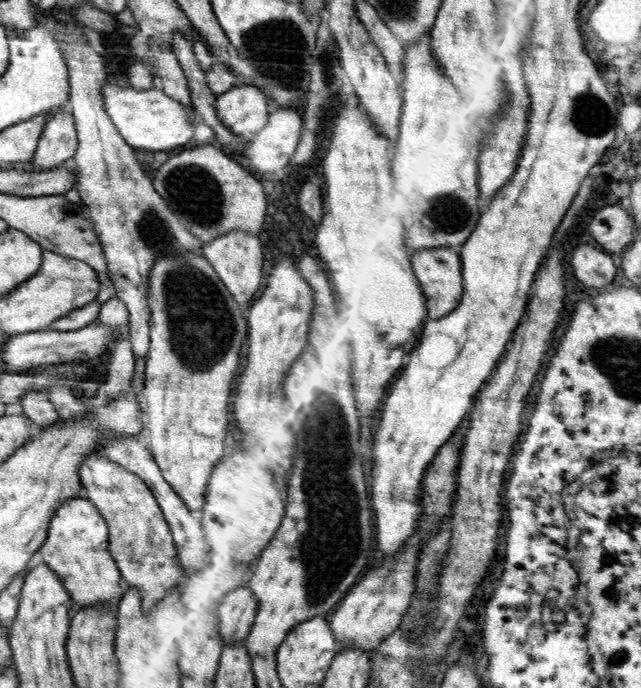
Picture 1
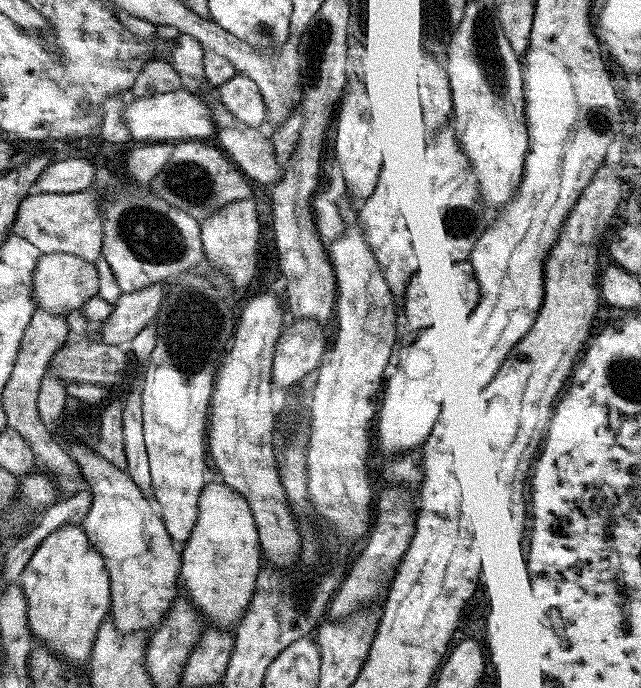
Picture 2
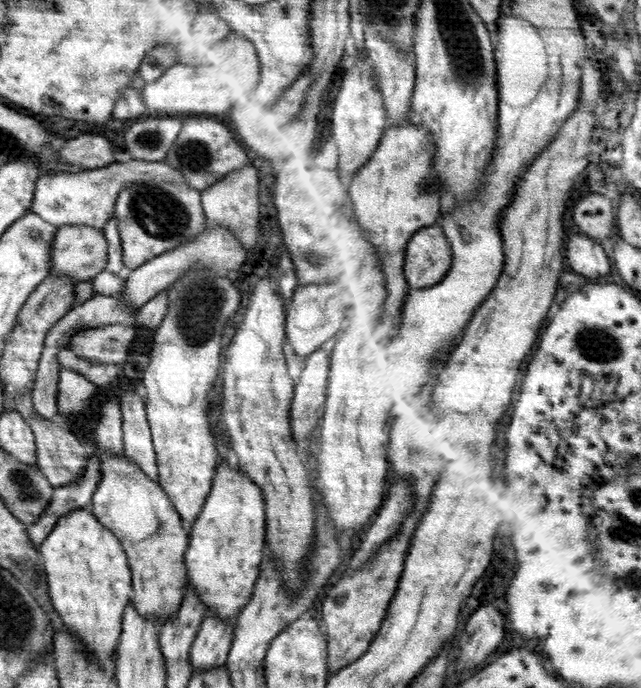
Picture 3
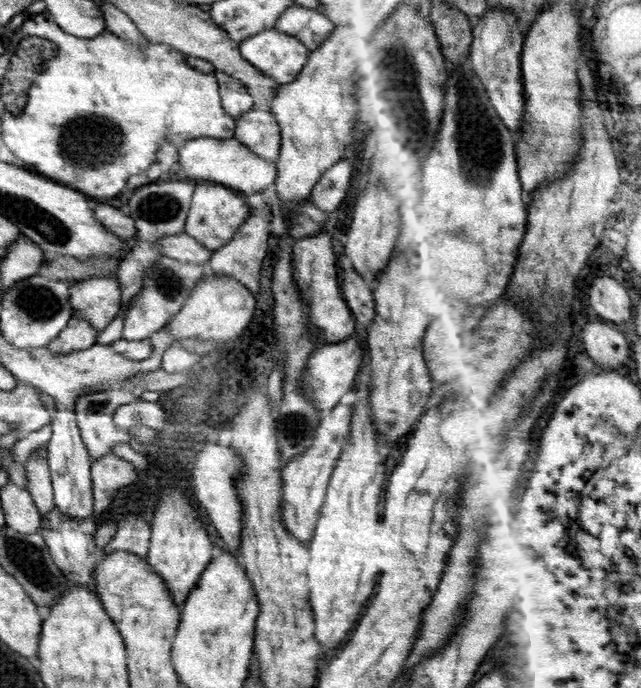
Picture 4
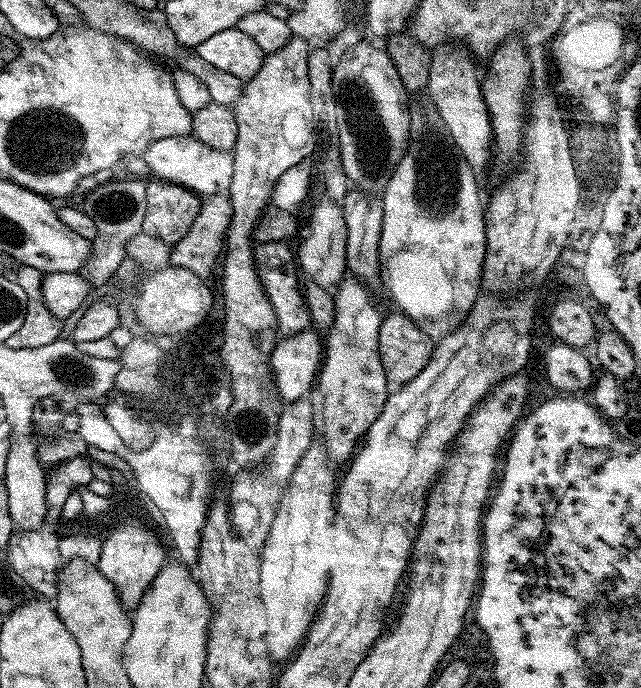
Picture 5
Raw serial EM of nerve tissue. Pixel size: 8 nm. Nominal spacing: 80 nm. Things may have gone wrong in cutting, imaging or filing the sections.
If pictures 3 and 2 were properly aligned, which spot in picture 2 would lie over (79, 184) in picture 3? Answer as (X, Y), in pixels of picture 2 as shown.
(68, 209)

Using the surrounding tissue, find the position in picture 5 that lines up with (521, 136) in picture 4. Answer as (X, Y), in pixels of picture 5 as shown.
(479, 154)

